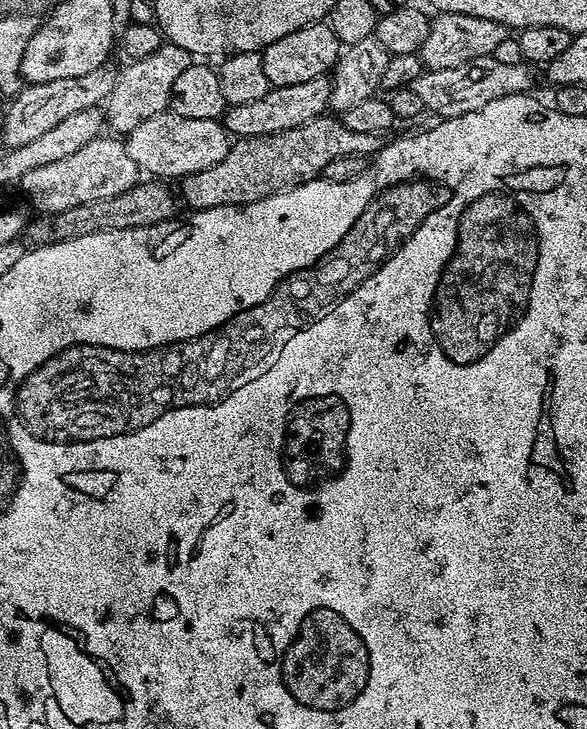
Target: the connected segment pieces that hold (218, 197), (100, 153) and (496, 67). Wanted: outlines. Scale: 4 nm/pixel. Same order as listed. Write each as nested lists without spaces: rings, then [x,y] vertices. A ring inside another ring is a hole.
[[[325,114],[306,122],[306,126],[282,130],[282,134],[262,134],[237,139],[229,147],[222,162],[183,177],[179,181],[178,192],[183,203],[187,207],[189,204],[189,209],[192,210],[258,202],[317,179],[324,173],[328,163],[334,162],[334,158],[342,158],[342,154],[371,157],[385,143],[385,137],[379,132],[361,134],[359,130],[350,130],[343,119]]]
[[[101,134],[96,136],[82,150],[61,158],[58,162],[49,162],[46,166],[38,166],[38,170],[30,170],[20,179],[19,187],[24,188],[26,195],[32,199],[32,204],[41,213],[57,212],[58,210],[70,210],[70,206],[82,206],[82,202],[98,202],[98,198],[114,198],[114,194],[122,194],[130,190],[138,182],[138,169],[134,158],[128,153],[128,145],[123,139],[115,135]]]
[[[483,56],[474,58],[474,62],[462,62],[462,66],[450,66],[446,70],[434,70],[433,68],[421,71],[418,78],[410,87],[418,98],[422,98],[429,113],[433,112],[436,118],[449,120],[458,118],[462,114],[470,114],[470,110],[482,110],[486,102],[494,102],[494,98],[506,98],[514,94],[528,94],[532,89],[532,72],[533,69],[527,63],[521,62],[511,64],[510,62],[498,62],[498,58],[493,56]]]

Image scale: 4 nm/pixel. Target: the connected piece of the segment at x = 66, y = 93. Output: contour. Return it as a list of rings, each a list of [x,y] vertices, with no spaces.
[[[111,63],[90,70],[90,74],[81,74],[78,78],[54,78],[54,82],[28,84],[12,100],[8,113],[4,116],[4,140],[9,149],[26,146],[34,138],[42,138],[46,130],[58,126],[58,122],[78,114],[82,110],[101,107],[115,93],[121,73],[112,69]]]

